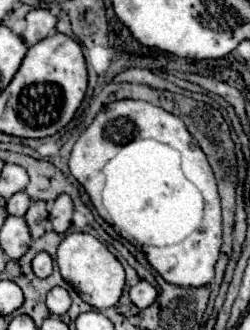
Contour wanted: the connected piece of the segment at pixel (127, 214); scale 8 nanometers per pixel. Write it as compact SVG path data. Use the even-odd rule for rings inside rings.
M142 100L112 102L104 106L96 114L92 124L80 134L72 148L68 166L70 174L88 192L98 214L122 238L126 238L126 241L139 250L144 250L150 266L166 282L184 288L200 288L202 284L212 282L214 264L218 260L222 242L220 196L214 172L204 152L178 116ZM186 164L190 164L190 174L186 174Z

